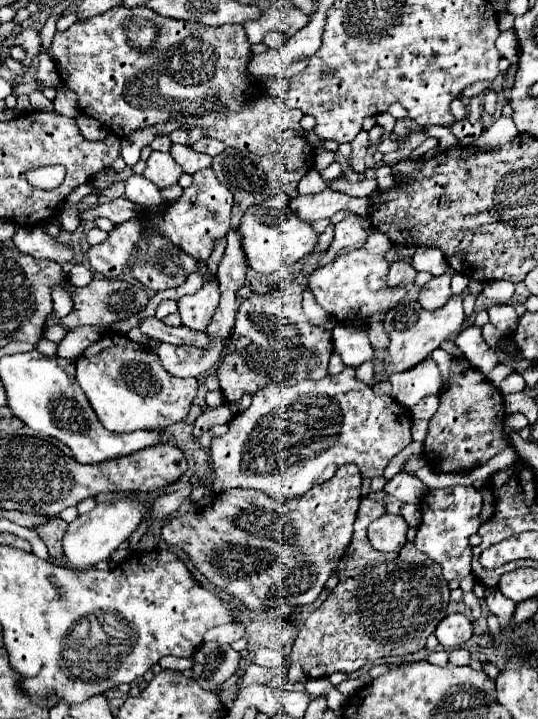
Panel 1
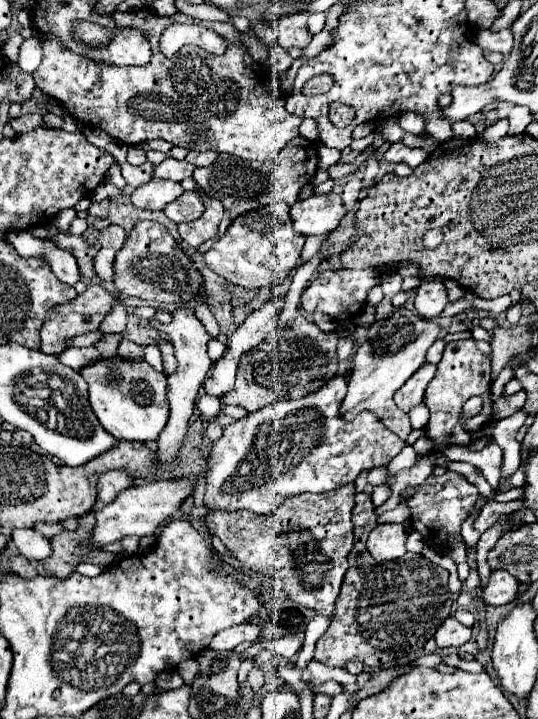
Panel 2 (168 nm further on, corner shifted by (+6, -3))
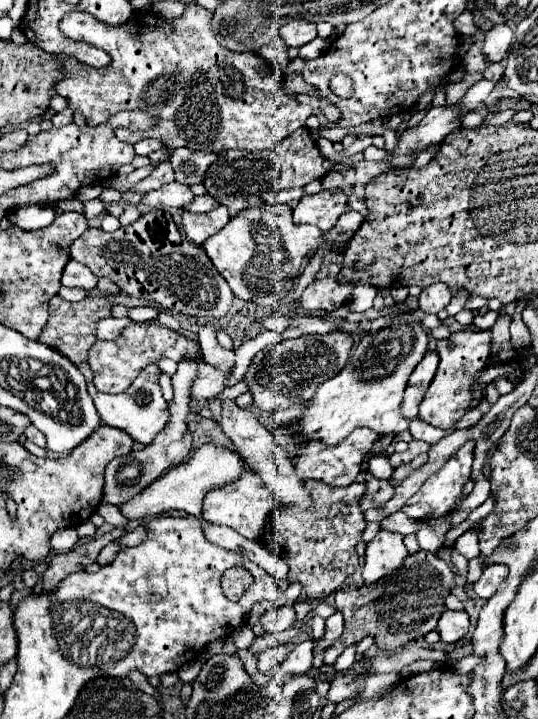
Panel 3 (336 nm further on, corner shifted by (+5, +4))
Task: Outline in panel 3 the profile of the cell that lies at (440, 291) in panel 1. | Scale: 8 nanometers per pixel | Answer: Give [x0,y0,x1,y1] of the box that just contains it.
[419,284,451,314]

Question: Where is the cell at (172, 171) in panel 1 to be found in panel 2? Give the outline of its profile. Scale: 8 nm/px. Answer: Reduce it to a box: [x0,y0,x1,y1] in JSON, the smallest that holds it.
[132,179,184,211]

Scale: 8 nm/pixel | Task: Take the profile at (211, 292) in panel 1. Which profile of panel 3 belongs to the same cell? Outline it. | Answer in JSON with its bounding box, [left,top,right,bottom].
[103,356,201,506]

